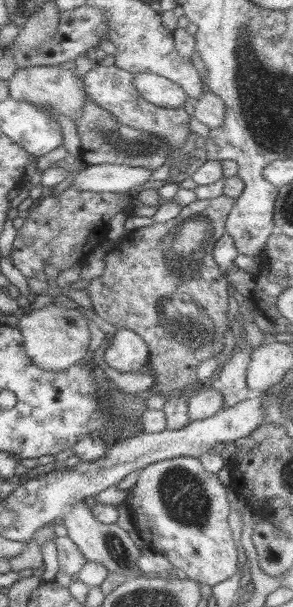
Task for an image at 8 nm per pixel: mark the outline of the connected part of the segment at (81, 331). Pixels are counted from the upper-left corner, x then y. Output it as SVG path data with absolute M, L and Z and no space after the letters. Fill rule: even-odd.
M50 304L40 310L33 310L22 316L18 328L23 337L24 351L28 358L38 368L60 372L82 361L91 344L91 334L88 328L88 319L83 311L74 308Z

